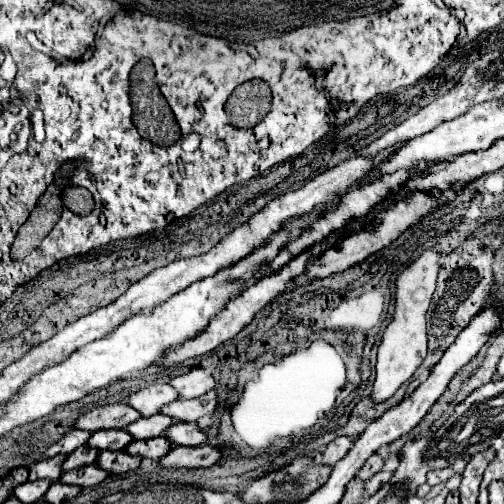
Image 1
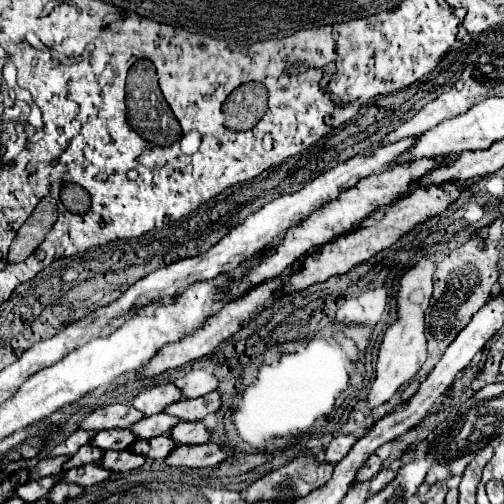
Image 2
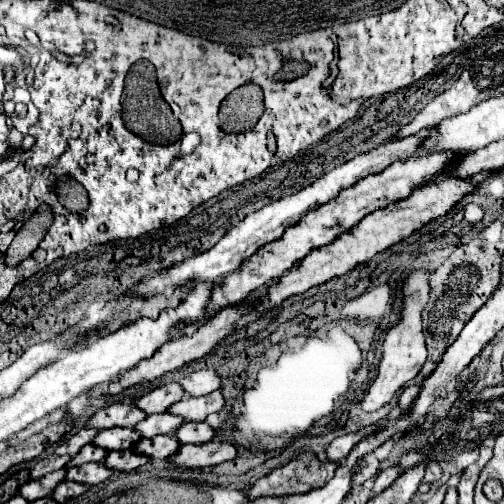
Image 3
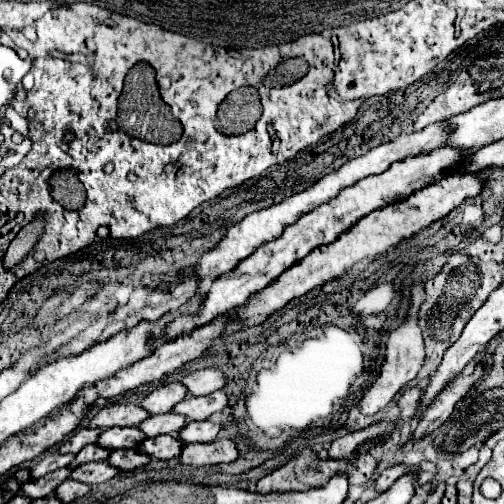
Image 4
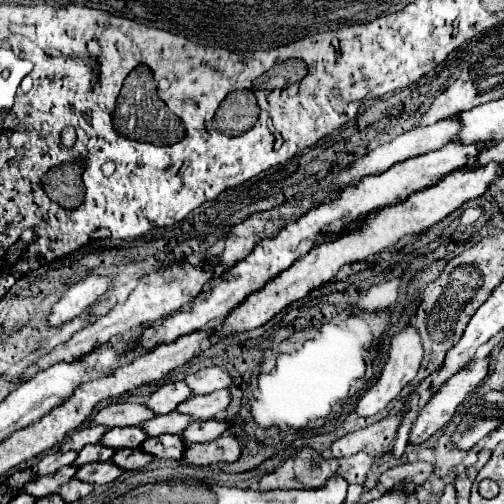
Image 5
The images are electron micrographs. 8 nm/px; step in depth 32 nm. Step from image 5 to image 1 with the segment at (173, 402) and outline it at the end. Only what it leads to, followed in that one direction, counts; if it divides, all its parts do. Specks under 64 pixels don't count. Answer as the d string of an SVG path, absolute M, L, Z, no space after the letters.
M154 382L134 394L128 396L128 406L132 406L134 410L138 410L144 418L158 414L162 406L170 404L172 400L178 398L178 392L164 382Z

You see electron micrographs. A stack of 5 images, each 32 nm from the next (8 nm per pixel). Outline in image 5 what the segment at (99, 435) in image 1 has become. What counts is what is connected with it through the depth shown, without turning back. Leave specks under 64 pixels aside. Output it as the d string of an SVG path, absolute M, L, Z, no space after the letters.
M128 426L128 428L110 428L104 432L100 444L108 446L112 450L118 448L140 448L140 444L146 440L148 436L144 434L144 430L140 426Z

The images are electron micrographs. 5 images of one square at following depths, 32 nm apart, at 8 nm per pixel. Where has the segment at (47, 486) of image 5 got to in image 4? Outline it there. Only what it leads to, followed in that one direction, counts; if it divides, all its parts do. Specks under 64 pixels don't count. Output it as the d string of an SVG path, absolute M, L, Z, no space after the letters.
M60 468L56 472L50 472L46 476L42 476L40 480L30 480L22 486L22 494L28 496L30 500L36 500L36 498L44 498L44 496L52 496L56 486L60 486L66 478L68 478L68 472L72 468Z

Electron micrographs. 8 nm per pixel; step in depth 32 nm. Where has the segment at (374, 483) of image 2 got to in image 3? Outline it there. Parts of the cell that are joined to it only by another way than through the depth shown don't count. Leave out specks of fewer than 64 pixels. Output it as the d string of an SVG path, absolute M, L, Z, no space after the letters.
M386 468L386 470L382 470L376 478L374 478L374 486L372 486L372 492L374 494L380 494L384 488L388 488L394 480L396 480L396 476L402 472L402 468Z

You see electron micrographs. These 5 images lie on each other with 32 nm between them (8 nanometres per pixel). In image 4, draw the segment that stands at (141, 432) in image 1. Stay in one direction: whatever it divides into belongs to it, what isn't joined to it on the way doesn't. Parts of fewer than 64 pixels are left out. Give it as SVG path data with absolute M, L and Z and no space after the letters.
M154 414L150 416L148 420L144 420L142 424L138 424L138 428L144 432L146 438L154 438L154 436L160 436L160 434L172 434L172 436L178 436L180 428L186 424L188 420L180 414Z

